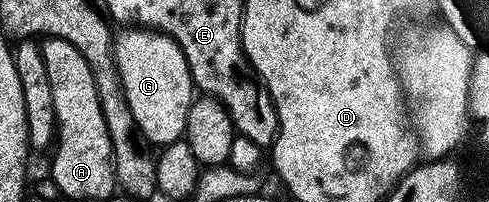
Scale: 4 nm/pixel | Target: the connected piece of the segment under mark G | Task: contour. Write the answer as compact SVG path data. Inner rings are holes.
M132 33L136 35L120 35L115 36L112 44L112 56L116 62L116 77L120 81L120 88L124 91L124 100L130 113L134 115L134 121L138 125L138 129L142 132L145 139L153 145L167 145L170 143L178 143L183 140L184 130L186 129L186 117L190 113L190 105L194 98L194 84L192 81L192 74L190 73L190 65L186 65L186 57L182 53L182 49L178 44L168 35L161 35L159 33Z

